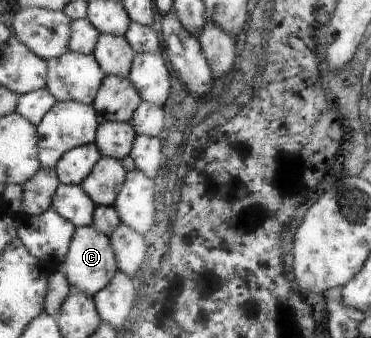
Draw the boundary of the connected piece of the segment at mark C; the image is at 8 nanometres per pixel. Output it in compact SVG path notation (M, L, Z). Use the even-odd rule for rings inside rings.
M93 226L77 228L63 264L70 288L75 287L88 297L94 297L102 288L109 286L111 279L118 272L117 258L110 244L110 237Z

